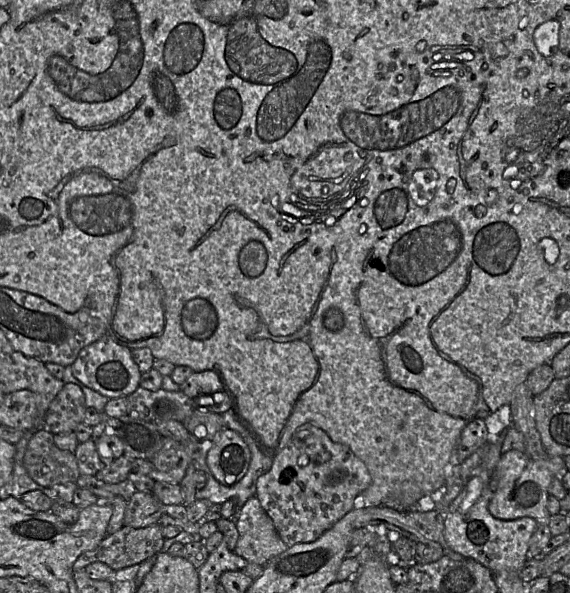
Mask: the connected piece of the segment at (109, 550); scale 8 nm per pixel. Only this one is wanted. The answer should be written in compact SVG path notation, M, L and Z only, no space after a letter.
M159 523L144 528L123 526L105 538L93 550L84 552L73 565L73 572L94 562L102 562L114 571L140 564L161 552L164 537Z

